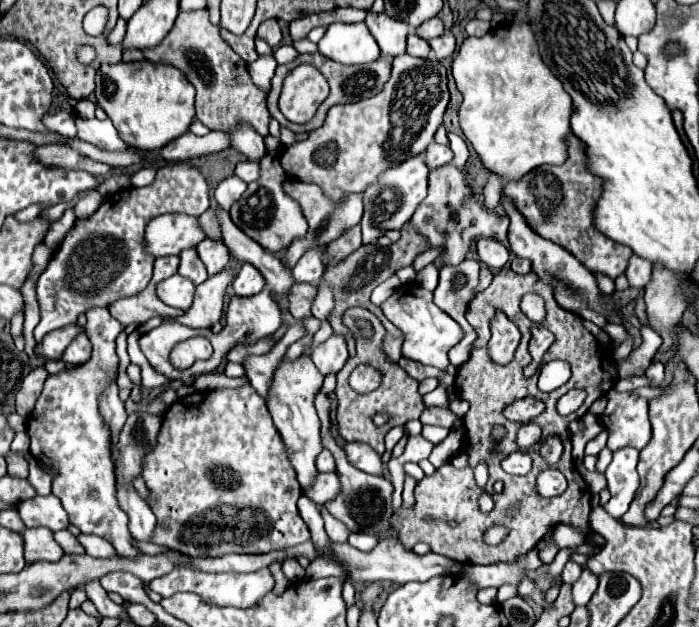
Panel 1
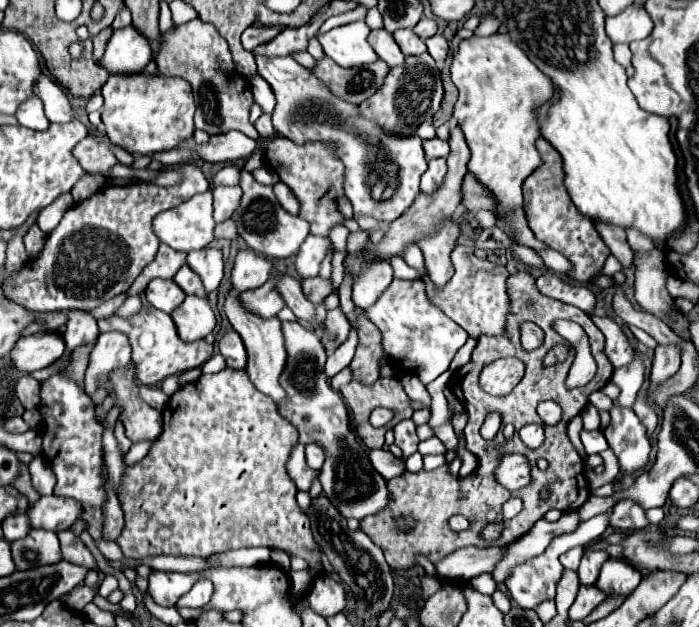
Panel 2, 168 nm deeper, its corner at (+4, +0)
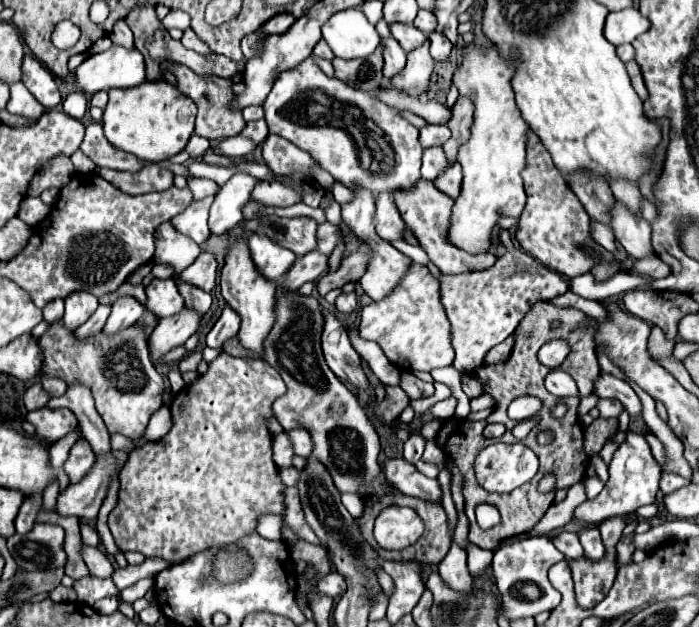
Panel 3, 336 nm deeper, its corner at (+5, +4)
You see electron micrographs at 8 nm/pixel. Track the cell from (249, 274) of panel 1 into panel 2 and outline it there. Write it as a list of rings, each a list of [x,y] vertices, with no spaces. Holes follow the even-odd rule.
[[[239,251],[231,273],[231,283],[237,291],[261,287],[273,269],[273,263],[255,251]]]

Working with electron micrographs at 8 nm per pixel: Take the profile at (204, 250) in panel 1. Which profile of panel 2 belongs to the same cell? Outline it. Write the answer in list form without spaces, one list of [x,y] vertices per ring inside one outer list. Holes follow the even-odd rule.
[[[197,249],[189,251],[187,265],[203,279],[207,293],[215,291],[223,279],[223,255],[219,249]]]

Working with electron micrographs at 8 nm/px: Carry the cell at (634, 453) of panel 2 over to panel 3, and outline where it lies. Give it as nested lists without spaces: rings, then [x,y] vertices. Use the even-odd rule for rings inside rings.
[[[628,431],[626,441],[618,447],[618,451],[612,457],[608,471],[610,471],[610,479],[604,485],[602,493],[594,501],[584,501],[580,507],[576,507],[574,519],[580,521],[580,525],[598,525],[612,515],[632,515],[632,513],[636,513],[638,507],[654,503],[656,493],[660,489],[658,483],[660,483],[662,469],[656,463],[656,459],[652,457],[650,445],[646,443],[642,433]]]

